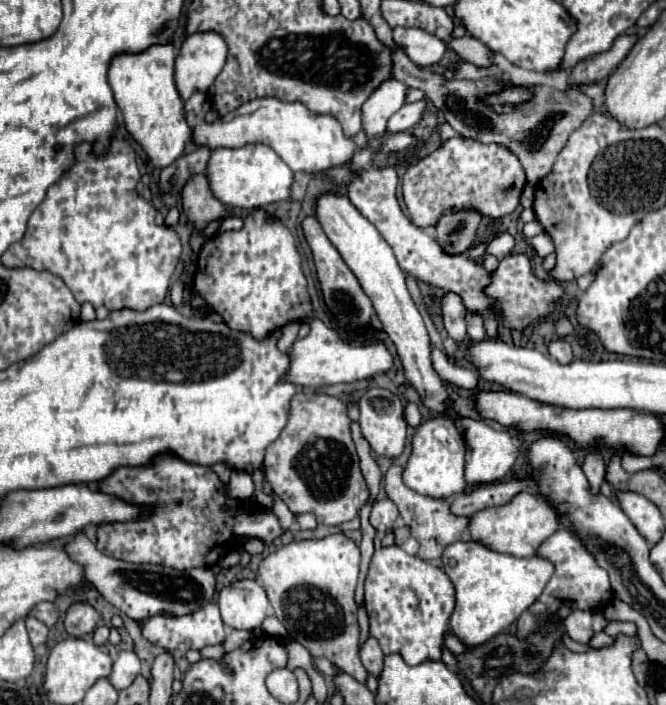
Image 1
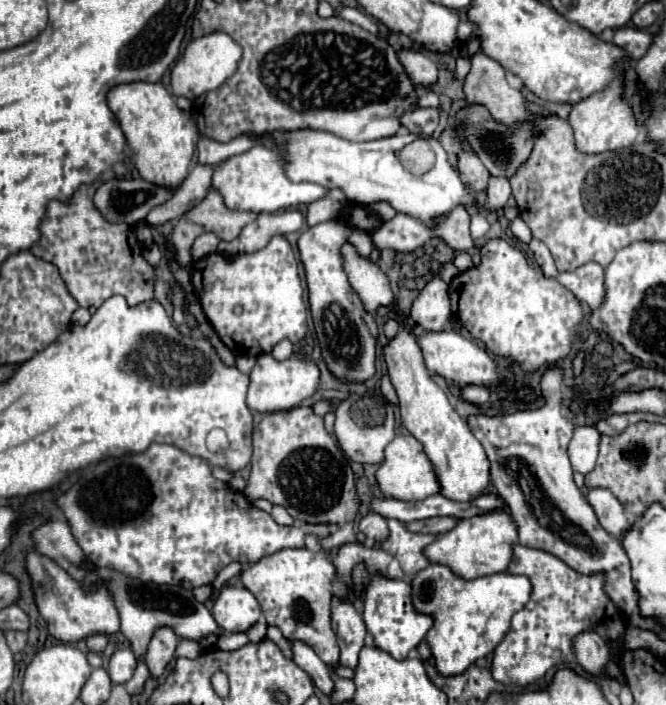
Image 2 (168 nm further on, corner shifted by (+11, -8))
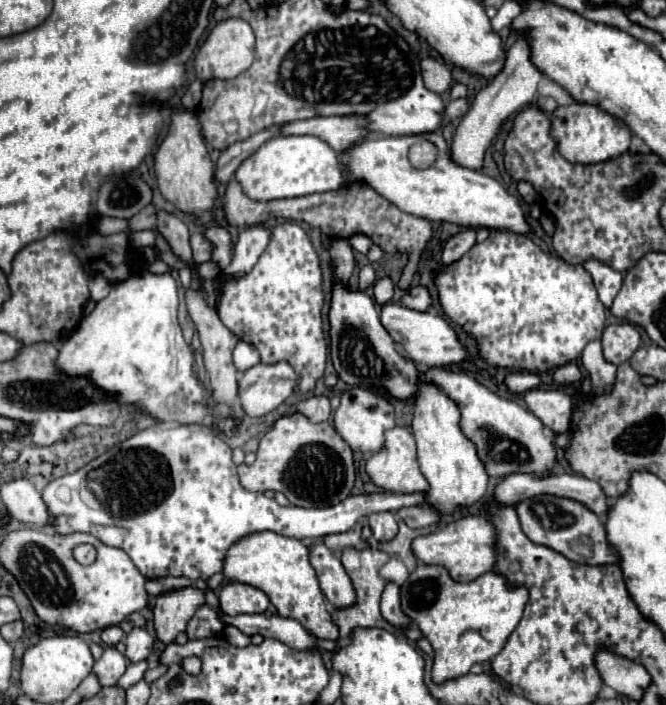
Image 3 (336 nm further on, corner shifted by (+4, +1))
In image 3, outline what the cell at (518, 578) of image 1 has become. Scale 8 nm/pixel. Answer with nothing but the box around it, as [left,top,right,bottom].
[401,564,529,684]

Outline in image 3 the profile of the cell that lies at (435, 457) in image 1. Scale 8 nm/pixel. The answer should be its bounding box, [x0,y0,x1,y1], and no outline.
[365,426,427,494]

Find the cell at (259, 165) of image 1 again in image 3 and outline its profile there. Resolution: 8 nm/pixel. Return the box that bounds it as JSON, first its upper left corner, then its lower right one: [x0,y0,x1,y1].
[235,136,343,200]

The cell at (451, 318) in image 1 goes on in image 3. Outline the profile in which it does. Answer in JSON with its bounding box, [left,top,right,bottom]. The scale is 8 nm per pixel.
[401,286,431,312]

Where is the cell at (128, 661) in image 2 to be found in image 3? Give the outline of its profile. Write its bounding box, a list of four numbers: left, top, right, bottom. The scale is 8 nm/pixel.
[125,628,155,662]

